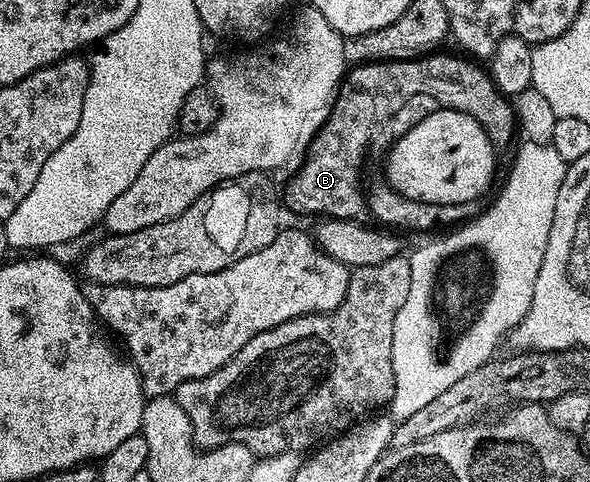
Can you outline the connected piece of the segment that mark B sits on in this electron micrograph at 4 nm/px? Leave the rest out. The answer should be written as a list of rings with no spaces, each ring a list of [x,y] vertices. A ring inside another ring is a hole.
[[[422,54],[417,58],[367,62],[351,67],[342,77],[342,83],[338,86],[338,94],[334,97],[334,104],[330,107],[330,113],[324,126],[315,134],[310,147],[301,157],[303,160],[302,165],[298,168],[298,173],[286,184],[285,207],[287,204],[294,212],[315,212],[315,217],[318,218],[365,221],[368,209],[364,184],[362,188],[362,159],[366,156],[366,148],[368,152],[374,132],[380,126],[380,122],[392,118],[392,114],[396,114],[396,110],[400,110],[401,104],[408,102],[408,98],[413,98],[415,94],[422,94],[422,84],[426,84],[426,80],[438,80],[438,96],[442,96],[442,104],[446,100],[458,100],[458,104],[462,104],[464,114],[487,125],[491,140],[495,142],[503,140],[506,144],[512,143],[511,145],[515,143],[516,121],[511,97],[502,93],[496,85],[490,88],[494,82],[485,67],[476,63],[472,68],[466,68],[466,72],[462,72],[462,68],[458,68],[458,64],[454,64],[454,54]],[[442,64],[446,64],[446,68],[450,68],[450,80],[446,80],[446,76],[442,76]]]

